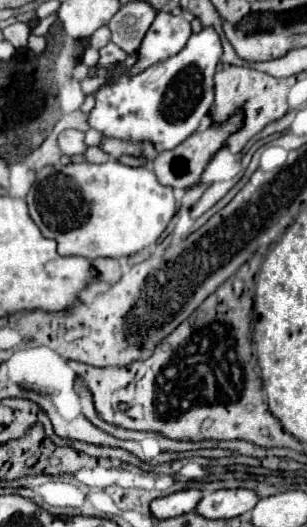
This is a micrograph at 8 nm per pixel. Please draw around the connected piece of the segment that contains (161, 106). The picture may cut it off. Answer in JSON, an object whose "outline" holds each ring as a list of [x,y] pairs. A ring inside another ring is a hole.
{"outline":[[[203,28],[189,38],[179,54],[131,76],[127,70],[135,64],[137,56],[127,54],[117,44],[109,42],[99,50],[99,62],[89,68],[89,76],[107,68],[107,78],[95,92],[95,108],[89,112],[89,126],[99,130],[103,138],[151,142],[157,152],[179,146],[191,136],[191,130],[195,132],[199,128],[201,118],[213,104],[213,74],[221,54],[223,48],[217,32],[213,28]],[[117,64],[123,66],[123,74],[113,78]]]}

